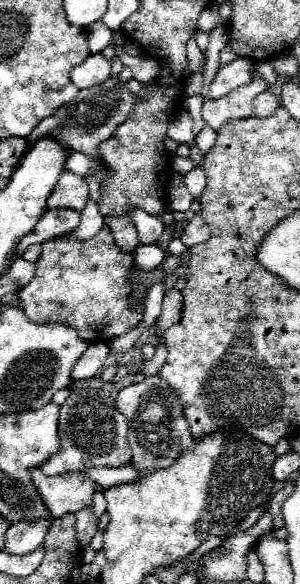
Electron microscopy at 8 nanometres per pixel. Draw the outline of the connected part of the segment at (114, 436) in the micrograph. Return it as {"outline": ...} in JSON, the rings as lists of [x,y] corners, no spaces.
{"outline":[[[75,387],[59,411],[61,449],[53,453],[39,469],[45,475],[61,475],[67,471],[83,471],[87,467],[121,467],[131,461],[127,443],[127,421],[117,411],[109,393],[95,387]]]}

